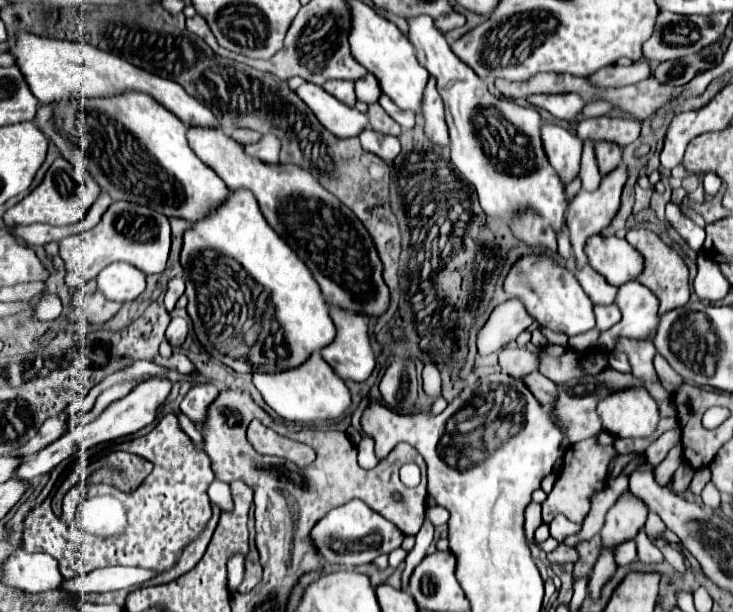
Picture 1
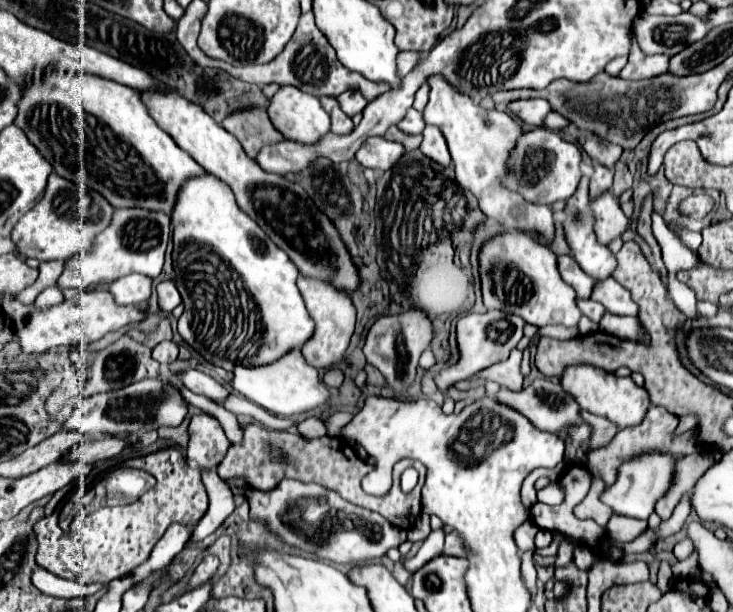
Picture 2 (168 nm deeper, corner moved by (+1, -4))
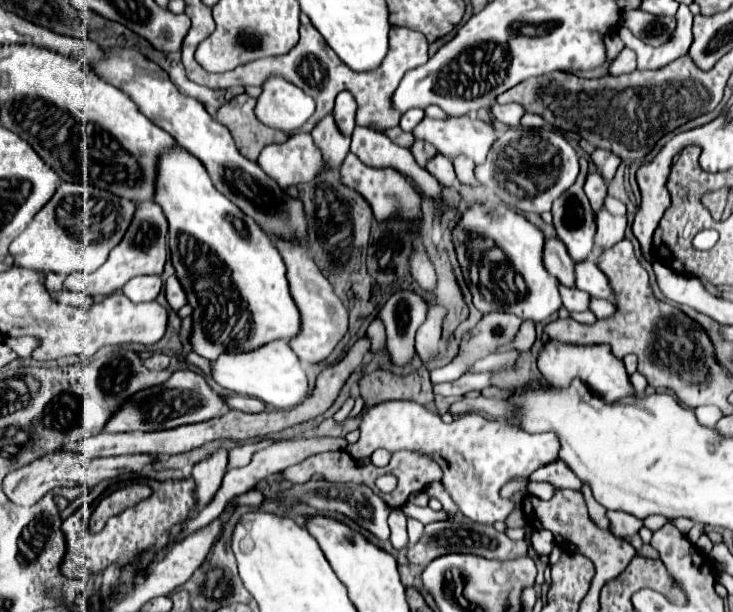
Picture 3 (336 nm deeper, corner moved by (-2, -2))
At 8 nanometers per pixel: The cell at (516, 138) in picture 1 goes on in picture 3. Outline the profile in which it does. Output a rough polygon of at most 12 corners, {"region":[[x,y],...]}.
{"region":[[425,117],[413,137],[449,159],[479,163],[495,141],[491,123]]}

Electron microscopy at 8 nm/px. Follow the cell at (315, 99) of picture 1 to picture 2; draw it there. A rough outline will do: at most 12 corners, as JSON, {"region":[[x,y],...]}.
{"region":[[296,87],[270,99],[286,139],[318,143],[330,133],[320,99]]}

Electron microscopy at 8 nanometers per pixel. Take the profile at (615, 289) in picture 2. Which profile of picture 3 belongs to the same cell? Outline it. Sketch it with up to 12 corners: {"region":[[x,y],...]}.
{"region":[[591,261],[575,263],[575,287],[615,303],[607,277]]}

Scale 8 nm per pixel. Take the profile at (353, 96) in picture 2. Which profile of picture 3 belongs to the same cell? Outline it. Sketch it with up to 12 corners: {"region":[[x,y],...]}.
{"region":[[343,91],[335,99],[335,125],[343,135],[355,127],[355,99]]}

